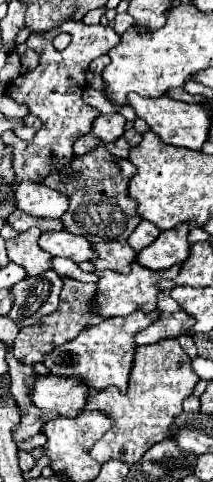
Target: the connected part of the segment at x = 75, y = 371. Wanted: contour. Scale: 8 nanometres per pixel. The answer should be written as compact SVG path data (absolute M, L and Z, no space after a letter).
M139 310L139 312L133 312L129 316L105 318L99 326L87 326L85 330L81 330L81 334L75 340L65 342L63 346L55 346L55 350L51 350L51 354L47 354L43 364L51 374L75 376L85 386L89 386L93 390L117 386L121 392L125 392L129 370L133 364L135 346L137 346L133 342L133 336L135 336L135 332L139 332L139 330L147 328L151 322L155 322L157 316L159 316L157 310L149 312L149 314Z

